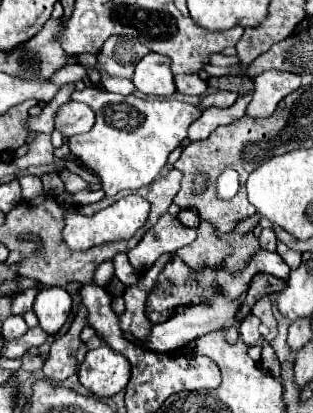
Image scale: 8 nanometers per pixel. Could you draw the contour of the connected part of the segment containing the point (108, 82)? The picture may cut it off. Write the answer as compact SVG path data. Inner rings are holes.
M101 73L101 83L111 93L121 93L121 95L135 93L135 85L131 81L127 81L127 79L113 79L113 77L107 77L105 73Z

